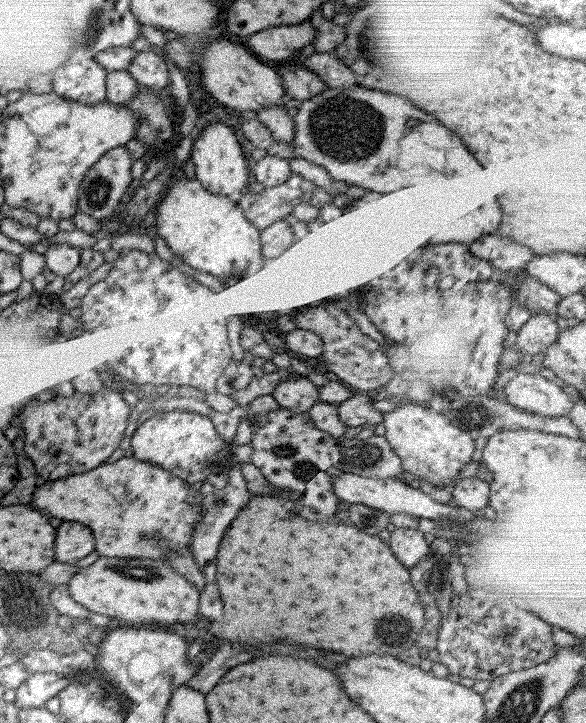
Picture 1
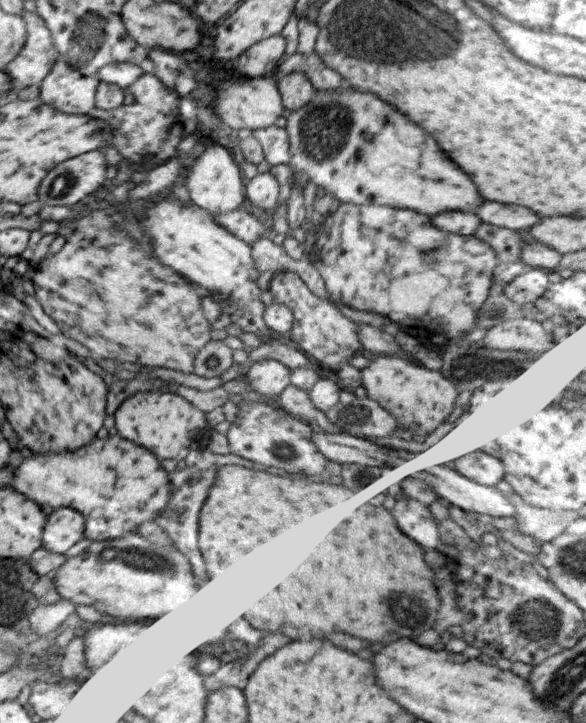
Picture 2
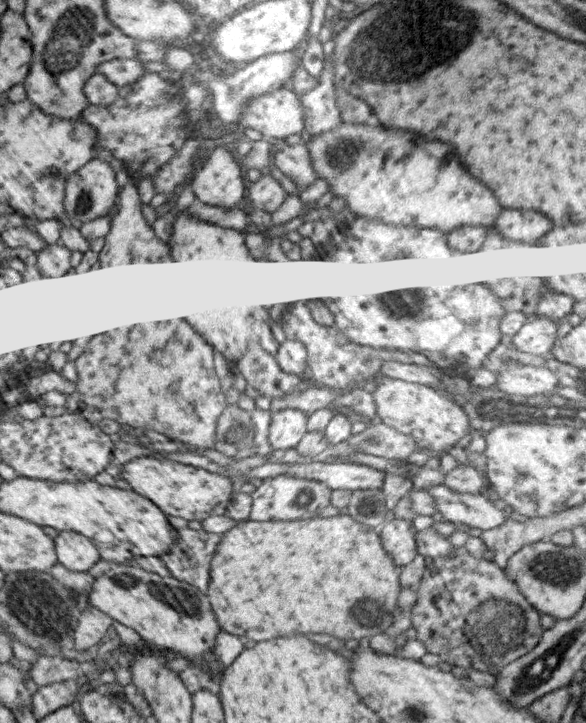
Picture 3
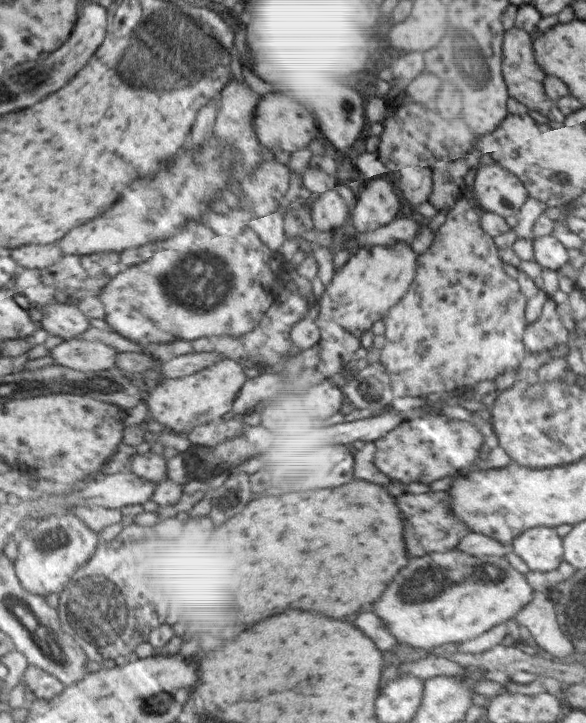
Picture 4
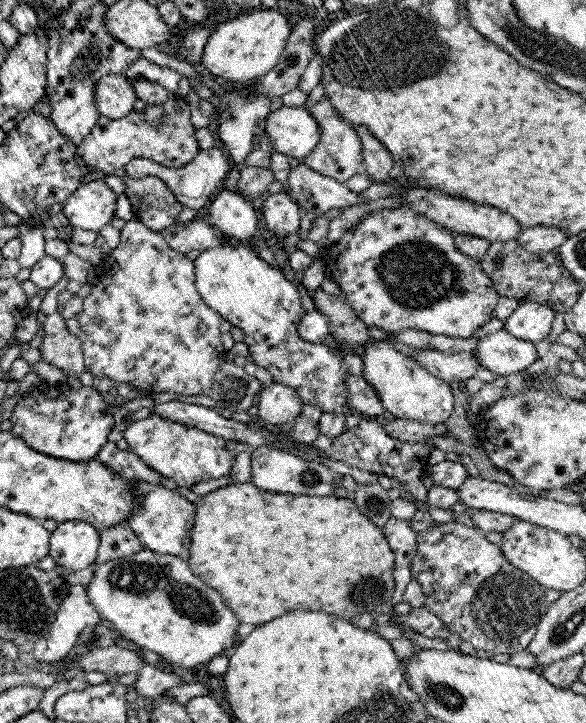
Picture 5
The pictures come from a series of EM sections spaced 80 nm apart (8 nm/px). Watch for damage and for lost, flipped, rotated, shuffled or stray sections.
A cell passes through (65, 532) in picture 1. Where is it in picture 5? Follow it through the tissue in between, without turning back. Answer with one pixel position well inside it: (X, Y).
(74, 546)

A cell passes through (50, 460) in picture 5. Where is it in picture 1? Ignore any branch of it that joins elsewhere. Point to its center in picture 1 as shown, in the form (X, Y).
(137, 513)

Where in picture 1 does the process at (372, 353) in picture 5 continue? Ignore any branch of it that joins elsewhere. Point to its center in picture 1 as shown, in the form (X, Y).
(430, 449)

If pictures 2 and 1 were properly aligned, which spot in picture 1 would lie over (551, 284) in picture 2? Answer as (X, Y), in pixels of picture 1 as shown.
(557, 334)

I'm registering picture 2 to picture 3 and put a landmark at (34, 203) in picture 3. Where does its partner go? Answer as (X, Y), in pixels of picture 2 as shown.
(5, 188)

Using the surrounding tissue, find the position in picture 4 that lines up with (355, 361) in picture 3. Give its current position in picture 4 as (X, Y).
(253, 348)

